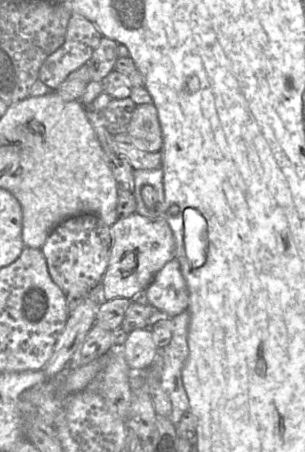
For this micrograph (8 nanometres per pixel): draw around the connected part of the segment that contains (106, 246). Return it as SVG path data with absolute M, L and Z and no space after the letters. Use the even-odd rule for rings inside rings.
M82 214L57 226L41 251L46 258L52 280L67 294L89 292L100 285L109 264L112 246L111 227L94 214Z

